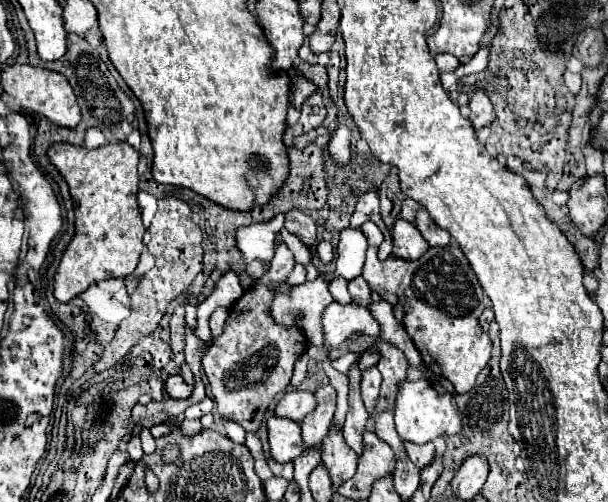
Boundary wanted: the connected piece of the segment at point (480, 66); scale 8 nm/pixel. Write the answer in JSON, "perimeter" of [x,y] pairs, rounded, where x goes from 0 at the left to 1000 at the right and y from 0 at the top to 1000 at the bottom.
{"perimeter":[[[799,92],[799,96],[789,96],[786,108],[776,112],[766,127],[757,127],[757,131],[747,139],[747,147],[750,147],[753,155],[760,155],[760,151],[770,151],[770,147],[793,143],[793,139],[799,135],[799,124],[803,124],[803,92]]]}

